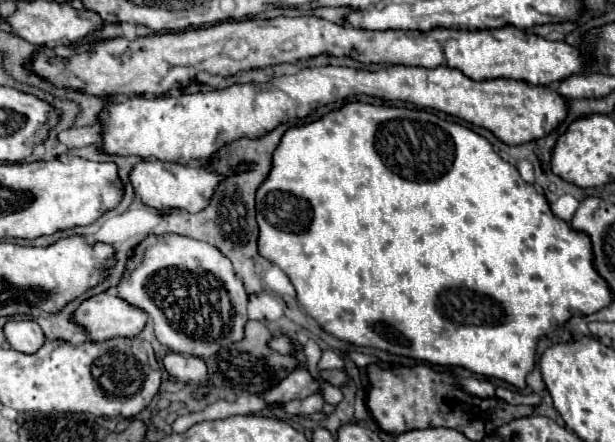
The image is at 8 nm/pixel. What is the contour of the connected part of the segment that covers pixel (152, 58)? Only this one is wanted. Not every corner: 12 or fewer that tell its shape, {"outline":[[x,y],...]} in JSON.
{"outline":[[318,17],[38,47],[94,97],[162,97],[322,53],[556,85],[580,49],[518,27],[370,31]]}

